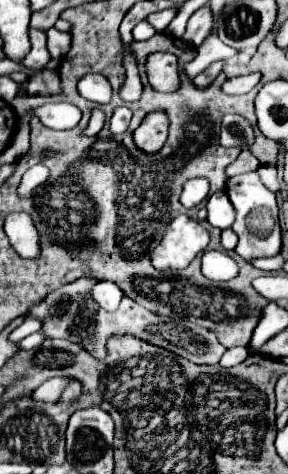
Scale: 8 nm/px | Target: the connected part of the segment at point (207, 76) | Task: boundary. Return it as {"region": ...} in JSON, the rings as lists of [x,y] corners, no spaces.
{"region":[[[216,61],[209,65],[205,71],[194,78],[195,86],[199,87],[199,89],[207,88],[222,71],[223,65],[225,65],[225,61]]]}

